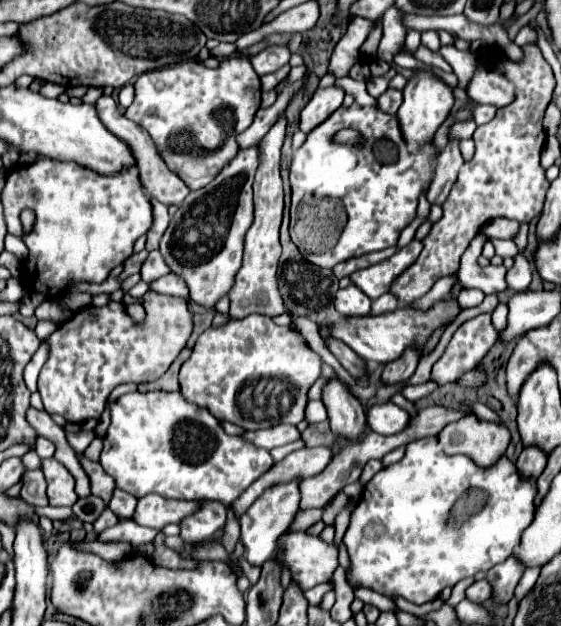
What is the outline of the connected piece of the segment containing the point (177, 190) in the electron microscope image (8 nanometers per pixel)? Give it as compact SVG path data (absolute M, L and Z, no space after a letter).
M110 95L98 97L98 101L96 101L94 105L96 105L98 117L100 117L100 121L104 123L104 127L106 127L112 135L116 135L118 139L122 139L122 141L130 147L130 151L132 151L132 155L134 155L134 161L136 161L136 167L140 169L140 179L142 179L144 189L146 189L156 201L160 201L160 203L164 203L164 205L180 205L180 203L186 199L186 195L190 193L190 189L184 185L184 181L182 181L178 175L174 175L174 173L166 167L164 159L160 159L160 153L158 153L156 145L152 143L150 135L148 135L140 125L136 125L134 121L126 119L124 113L118 109L116 101L114 101Z

